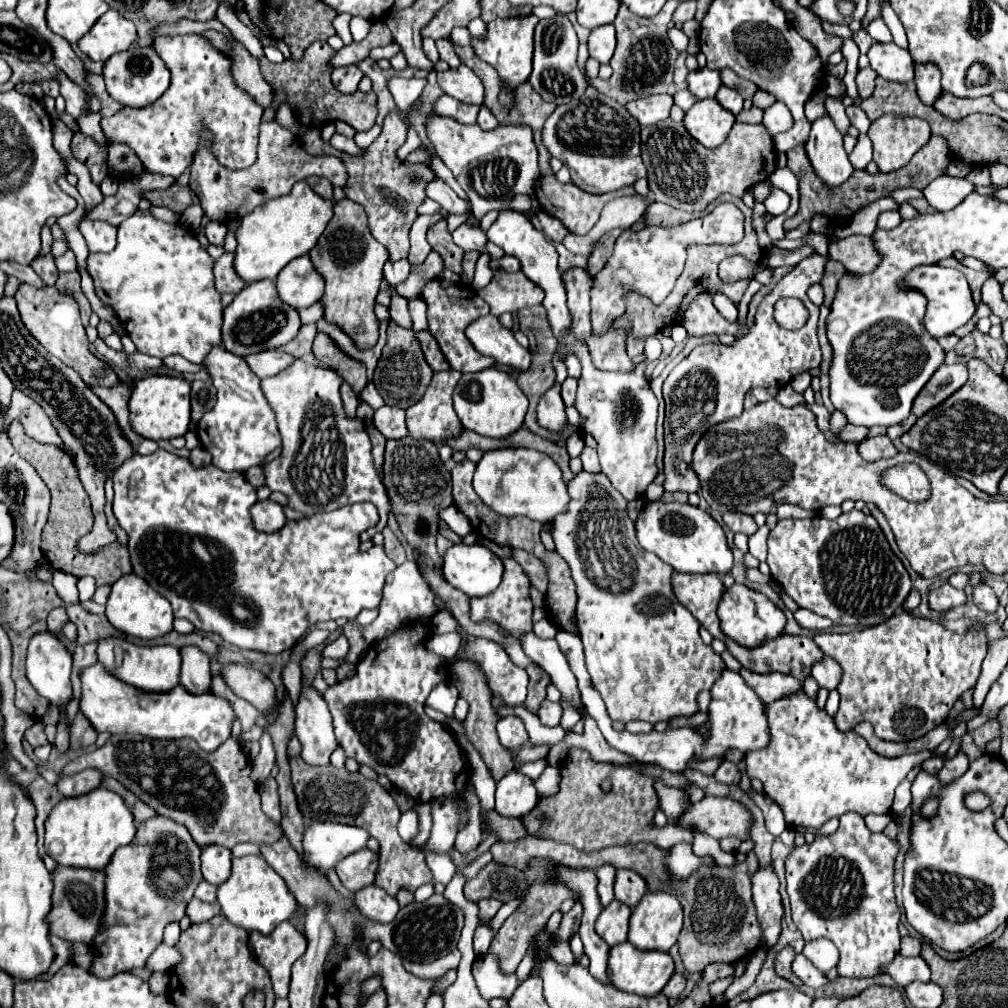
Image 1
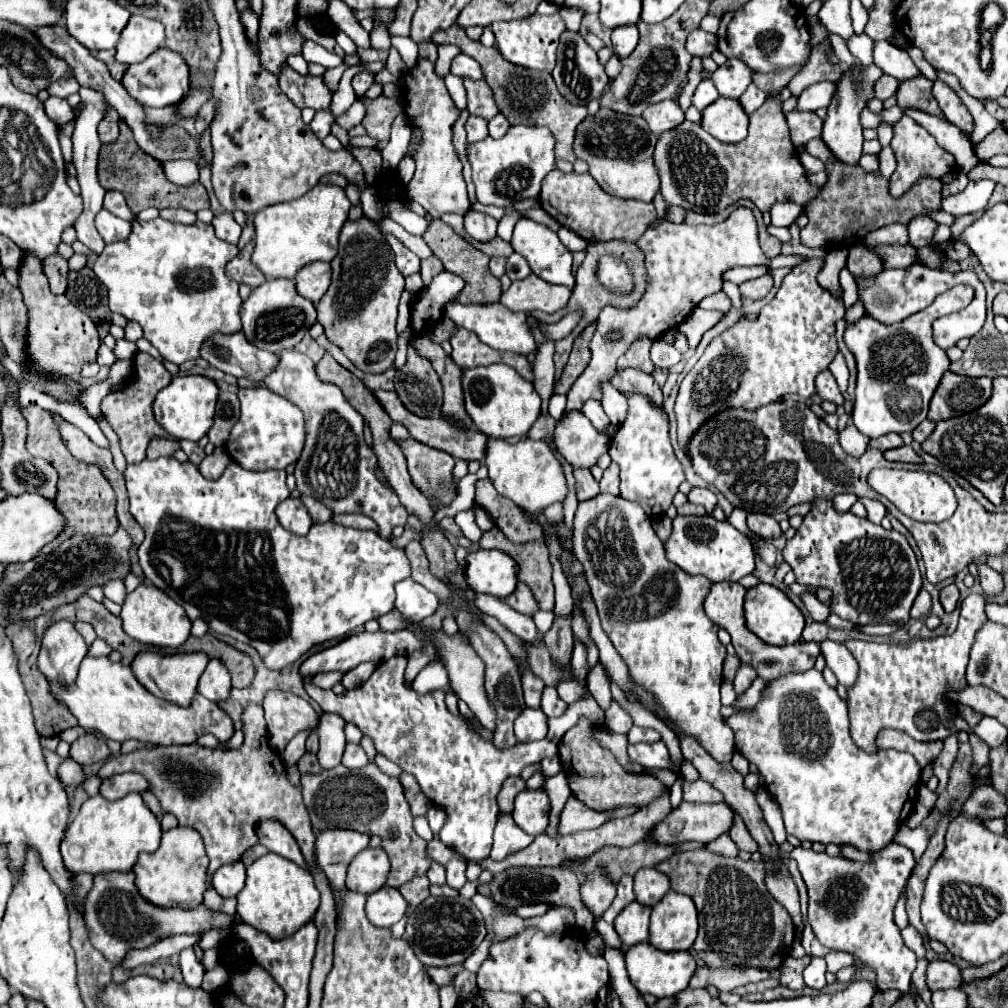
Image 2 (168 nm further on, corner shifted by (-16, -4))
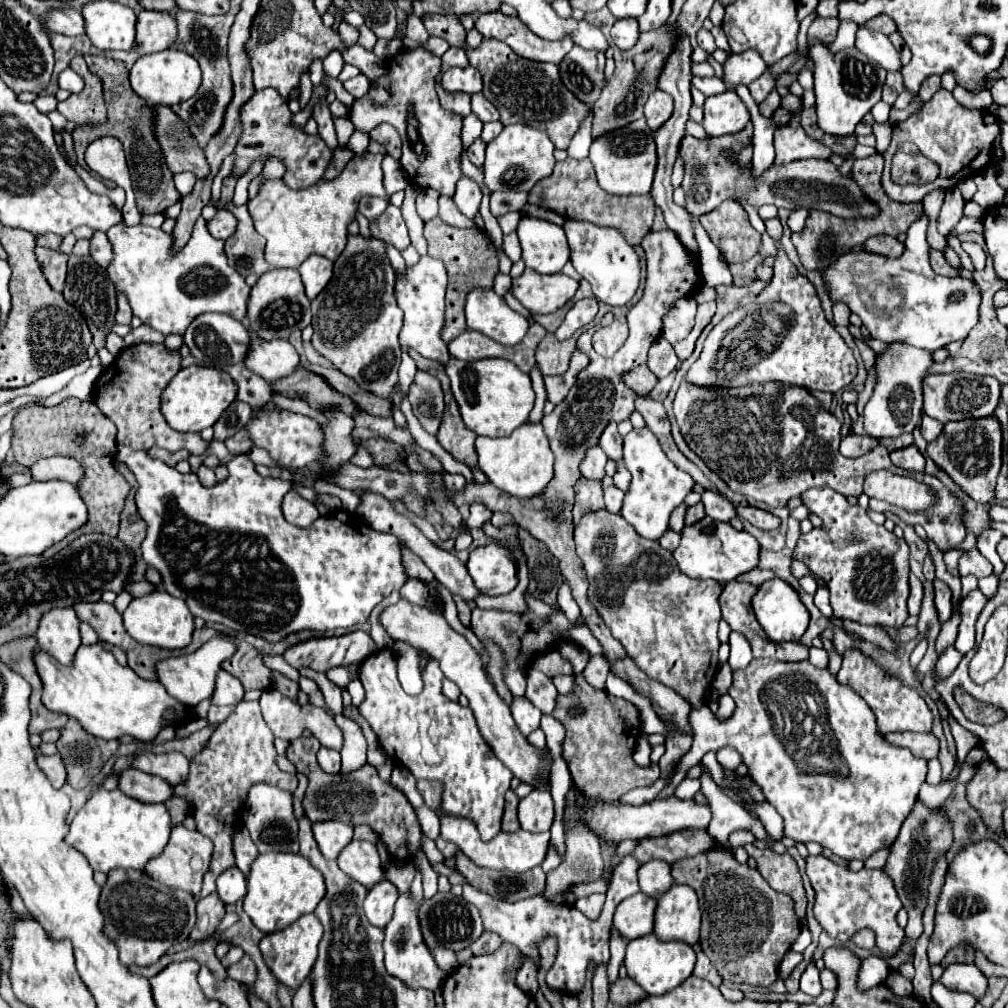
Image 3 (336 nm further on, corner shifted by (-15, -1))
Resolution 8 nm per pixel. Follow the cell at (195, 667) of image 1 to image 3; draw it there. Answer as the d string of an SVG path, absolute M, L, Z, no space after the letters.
M221 670L211 702L215 706L235 706L239 700L243 700L243 694L245 694L243 684L235 676L231 676L229 672Z

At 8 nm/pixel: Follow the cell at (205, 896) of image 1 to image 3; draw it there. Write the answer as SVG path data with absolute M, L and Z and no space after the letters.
M211 894L211 896L199 900L197 902L197 924L195 924L189 940L199 942L199 940L205 940L207 936L211 936L217 930L223 916L225 916L225 904L219 900L217 894Z

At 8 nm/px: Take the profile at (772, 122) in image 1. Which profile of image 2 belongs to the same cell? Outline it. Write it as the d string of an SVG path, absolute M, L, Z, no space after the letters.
M826 81L826 83L816 83L810 85L802 91L802 95L798 97L798 105L796 111L808 111L808 109L820 109L820 107L828 107L830 99L836 95L836 85Z

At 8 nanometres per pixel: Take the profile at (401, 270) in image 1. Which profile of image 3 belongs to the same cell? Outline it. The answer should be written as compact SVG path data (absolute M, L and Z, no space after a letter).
M393 204L385 210L385 214L379 220L375 220L371 224L371 234L375 238L381 238L381 240L393 244L397 250L403 250L411 244L411 240L407 236L405 220L401 216L401 210Z

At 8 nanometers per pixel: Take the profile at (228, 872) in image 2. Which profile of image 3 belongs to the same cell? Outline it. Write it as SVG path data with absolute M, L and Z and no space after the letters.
M229 868L217 878L217 894L223 904L235 904L247 892L245 876L239 868Z

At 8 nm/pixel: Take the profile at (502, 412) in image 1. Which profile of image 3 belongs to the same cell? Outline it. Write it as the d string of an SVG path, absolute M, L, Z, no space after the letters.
M451 358L445 372L451 380L451 392L459 404L461 418L469 430L479 430L475 434L511 436L511 432L529 418L535 402L535 392L531 388L529 374L521 372L513 362L501 358L461 362Z

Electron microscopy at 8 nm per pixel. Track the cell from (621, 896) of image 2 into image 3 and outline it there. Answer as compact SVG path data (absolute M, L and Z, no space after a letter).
M627 856L615 868L611 886L607 890L605 904L603 904L601 914L599 914L597 920L589 920L577 908L569 908L567 904L549 902L543 896L535 896L535 898L527 898L527 900L521 900L521 902L515 902L515 904L507 904L503 900L491 898L489 894L473 888L469 882L463 882L463 896L465 896L467 902L481 908L485 930L497 932L505 942L515 944L523 954L527 954L531 958L539 958L537 942L545 934L557 936L559 954L557 954L557 960L555 960L553 968L547 974L547 984L553 990L577 994L585 984L585 974L587 974L589 960L595 960L595 964L601 964L601 962L609 960L609 930L611 930L611 922L613 922L613 910L621 900L639 892L639 882L637 882L639 866L641 866L641 862L635 856Z

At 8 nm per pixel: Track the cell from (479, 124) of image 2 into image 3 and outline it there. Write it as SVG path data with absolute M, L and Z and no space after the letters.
M477 138L471 146L469 146L469 150L467 150L467 156L469 156L469 160L479 168L479 170L483 170L483 158L485 158L485 144L481 142L481 138Z

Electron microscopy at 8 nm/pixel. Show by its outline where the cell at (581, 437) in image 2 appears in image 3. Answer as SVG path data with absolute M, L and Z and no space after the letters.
M599 446L589 448L585 460L579 466L581 474L585 478L589 478L589 480L599 480L601 482L603 476L605 476L605 462L607 462L607 456L605 456L605 452Z

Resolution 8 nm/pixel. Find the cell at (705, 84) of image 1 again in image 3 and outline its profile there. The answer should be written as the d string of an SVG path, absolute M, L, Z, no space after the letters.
M747 50L741 54L731 54L723 68L725 84L733 88L737 84L751 84L753 80L757 80L767 70L767 64L755 50Z

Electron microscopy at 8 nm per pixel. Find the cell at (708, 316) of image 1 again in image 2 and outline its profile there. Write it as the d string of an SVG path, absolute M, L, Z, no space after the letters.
M696 307L696 309L688 315L686 323L682 323L678 329L680 329L682 333L686 333L688 343L690 343L690 347L694 349L694 347L700 343L702 335L704 335L708 329L712 329L720 319L722 319L722 313L720 313L720 311L708 311L708 309Z

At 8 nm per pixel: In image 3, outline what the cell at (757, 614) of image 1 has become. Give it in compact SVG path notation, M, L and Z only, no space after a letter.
M781 578L759 586L753 598L753 610L773 642L799 640L809 626L809 612L799 600L799 594Z

